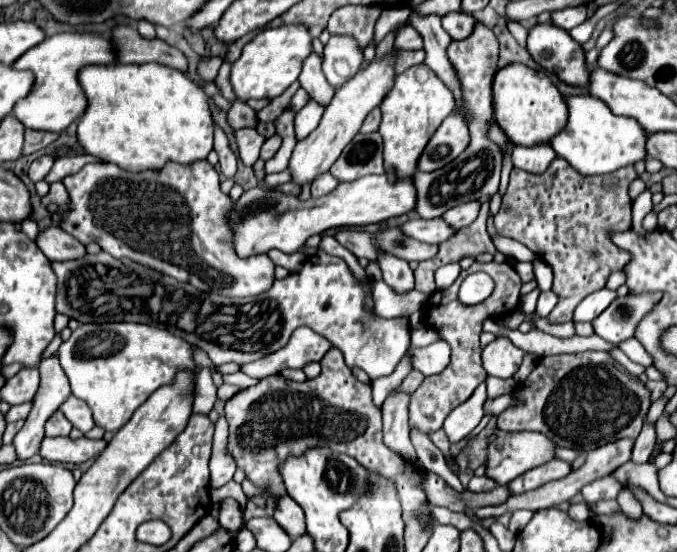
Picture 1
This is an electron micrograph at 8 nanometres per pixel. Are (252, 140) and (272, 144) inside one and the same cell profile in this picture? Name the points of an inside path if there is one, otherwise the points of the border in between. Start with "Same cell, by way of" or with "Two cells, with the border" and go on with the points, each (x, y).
Two cells, with the border (259, 158), (260, 150), (263, 146), (264, 139)

